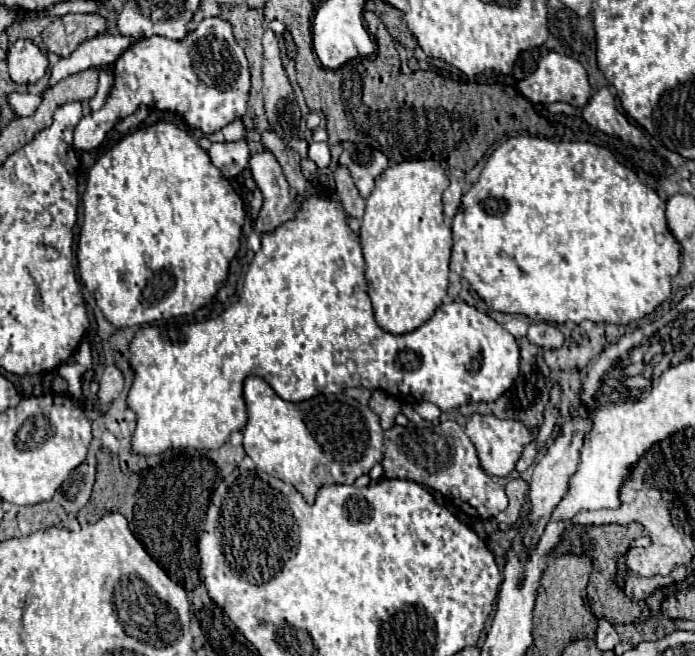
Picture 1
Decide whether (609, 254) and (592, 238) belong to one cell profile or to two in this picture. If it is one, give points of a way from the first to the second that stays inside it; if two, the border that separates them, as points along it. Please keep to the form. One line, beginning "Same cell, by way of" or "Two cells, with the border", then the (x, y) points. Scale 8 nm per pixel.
Same cell, by way of (598, 250)

